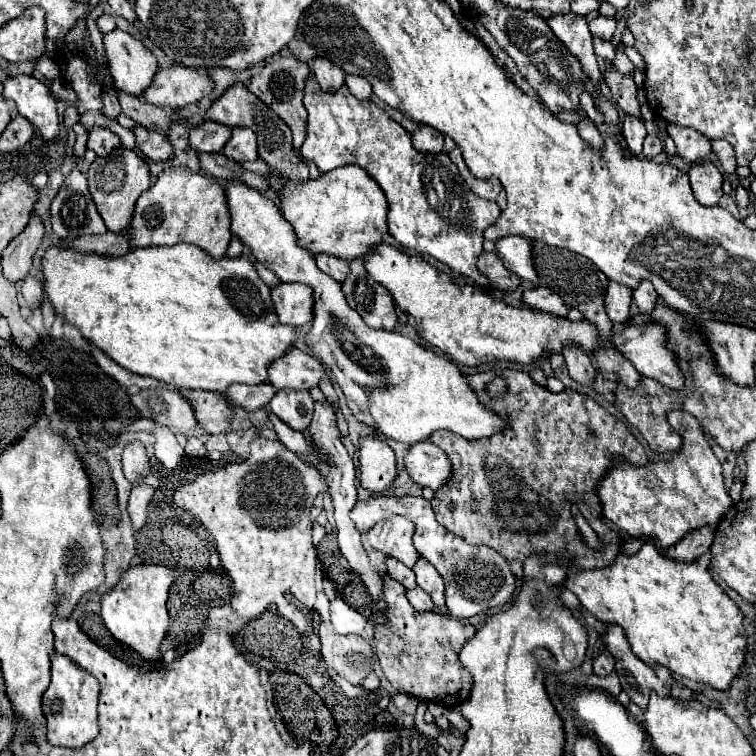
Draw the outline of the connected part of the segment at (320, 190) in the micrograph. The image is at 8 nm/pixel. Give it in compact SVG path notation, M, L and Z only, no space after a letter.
M346 165L338 167L330 173L320 175L318 179L308 181L288 181L280 193L280 213L282 217L294 227L298 245L302 249L308 249L310 253L328 253L344 261L358 259L368 253L370 247L382 243L382 239L388 233L386 227L386 213L388 213L388 201L384 199L384 193L380 191L380 185L358 165Z

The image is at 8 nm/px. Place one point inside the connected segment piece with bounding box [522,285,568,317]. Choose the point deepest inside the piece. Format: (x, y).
(541, 298)

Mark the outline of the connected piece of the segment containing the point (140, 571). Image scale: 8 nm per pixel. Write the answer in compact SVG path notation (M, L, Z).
M153 563L142 564L124 571L114 591L102 597L102 619L112 637L134 649L146 661L162 659L160 645L170 621L166 611L166 599L172 581L174 573L169 567Z

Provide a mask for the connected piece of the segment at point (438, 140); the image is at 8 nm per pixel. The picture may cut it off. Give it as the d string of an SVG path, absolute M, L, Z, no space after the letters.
M420 127L412 133L412 143L420 153L440 153L444 147L442 135L432 127Z

